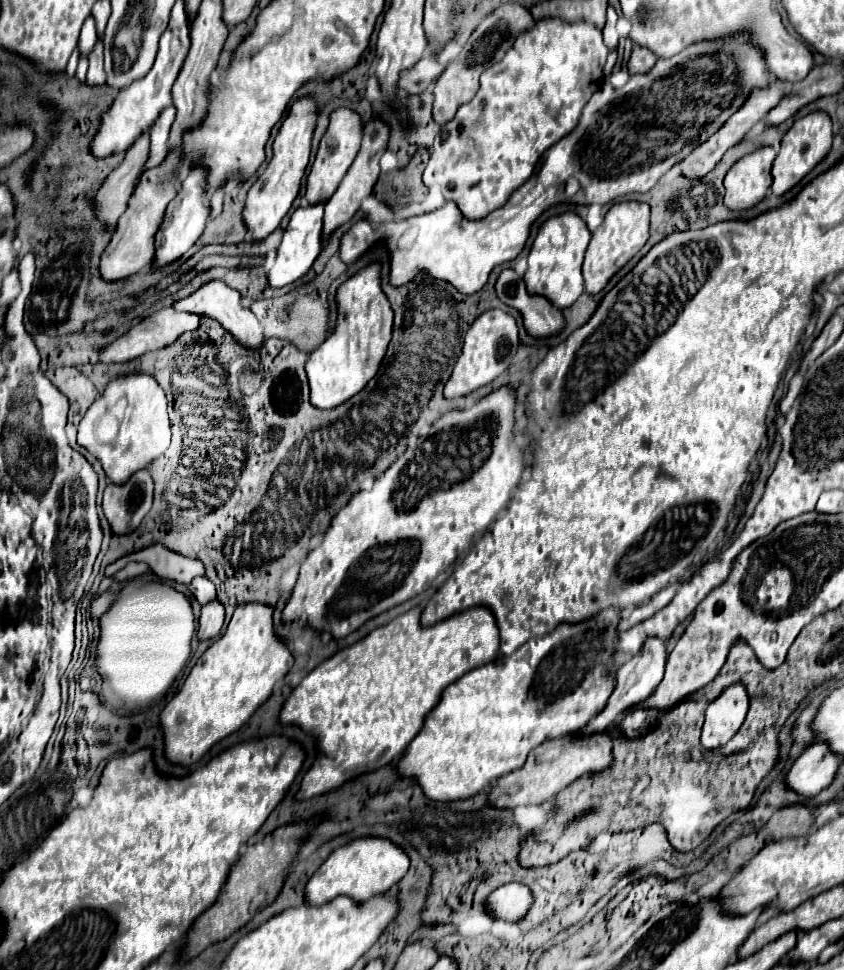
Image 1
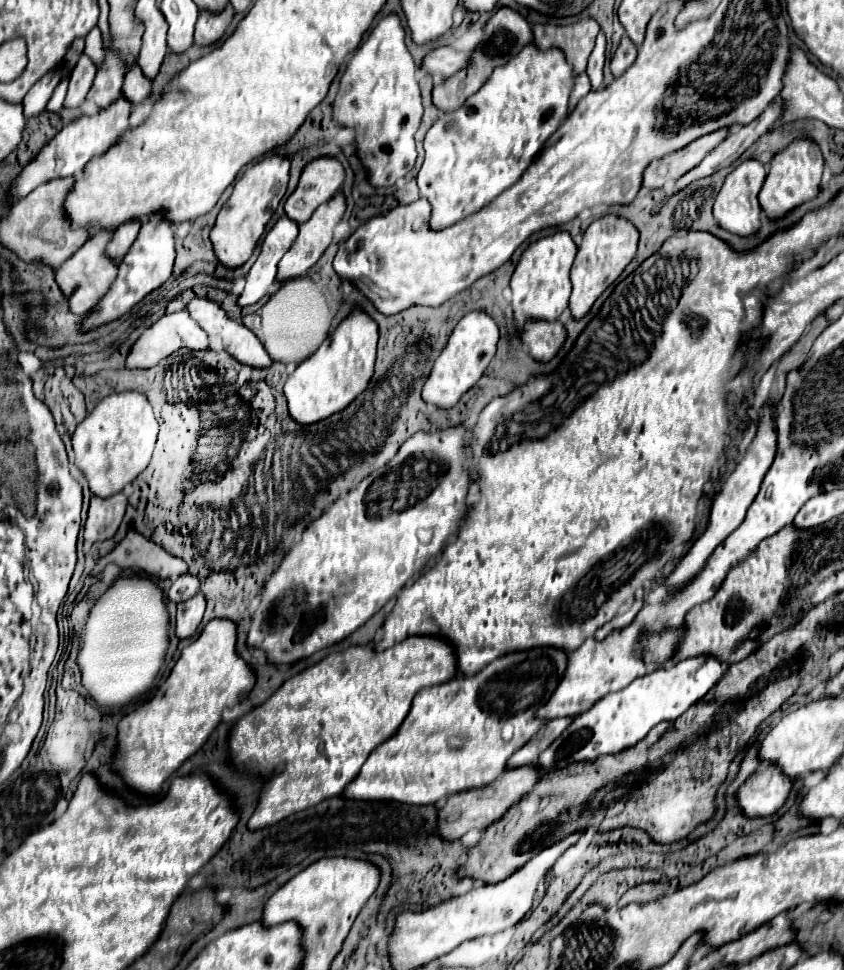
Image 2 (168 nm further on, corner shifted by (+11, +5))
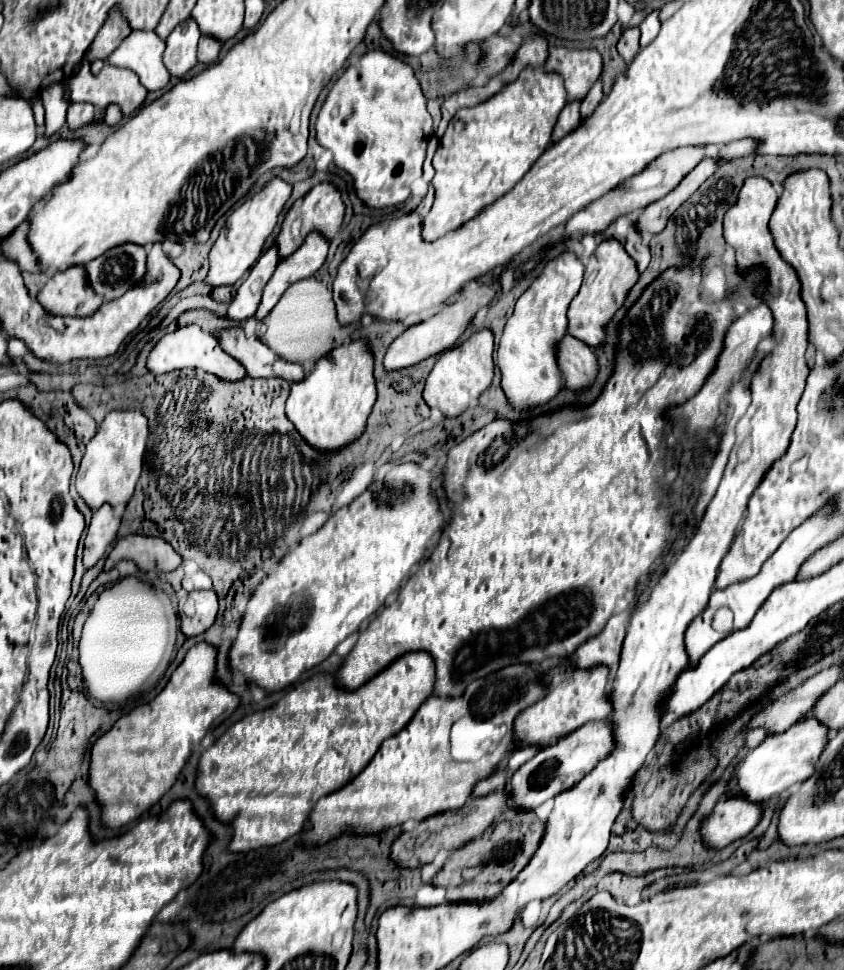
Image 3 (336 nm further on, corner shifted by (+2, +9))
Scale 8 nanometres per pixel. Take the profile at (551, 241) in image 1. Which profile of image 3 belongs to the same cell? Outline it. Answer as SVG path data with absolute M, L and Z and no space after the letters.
M563 253L545 263L541 275L519 297L513 317L509 317L497 345L501 369L501 389L513 411L533 411L545 407L563 387L557 367L557 345L567 335L567 307L577 295L583 279L583 265L573 253Z

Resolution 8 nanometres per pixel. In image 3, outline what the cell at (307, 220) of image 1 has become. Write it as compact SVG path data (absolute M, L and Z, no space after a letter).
M273 245L267 253L263 253L259 257L259 261L251 269L249 277L237 289L237 295L231 301L229 311L227 311L227 317L231 321L245 321L255 315L255 307L259 305L259 295L261 295L263 287L267 285L267 281L271 279L277 263L279 263L279 257L277 257L277 249Z

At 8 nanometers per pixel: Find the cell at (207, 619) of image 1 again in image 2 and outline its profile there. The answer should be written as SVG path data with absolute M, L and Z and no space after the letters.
M196 593L192 599L178 603L178 613L176 613L176 635L178 639L192 637L202 621L206 609L206 599L202 593Z

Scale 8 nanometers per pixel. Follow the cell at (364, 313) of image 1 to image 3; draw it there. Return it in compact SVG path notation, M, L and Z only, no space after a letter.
M353 341L331 351L327 359L319 359L315 371L303 383L291 385L285 415L311 447L323 453L335 453L365 433L375 397L373 355L365 341Z

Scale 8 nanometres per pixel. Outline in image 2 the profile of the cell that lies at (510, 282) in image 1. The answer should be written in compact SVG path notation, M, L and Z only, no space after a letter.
M526 321L522 331L522 343L526 345L528 353L538 361L548 361L556 355L560 345L566 339L566 329L562 321Z

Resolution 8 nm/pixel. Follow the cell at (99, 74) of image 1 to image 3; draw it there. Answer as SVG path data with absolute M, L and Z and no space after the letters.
M73 103L73 105L69 105L67 127L71 131L75 131L79 127L89 125L91 119L93 119L93 113L95 113L95 107L91 107L91 103Z

